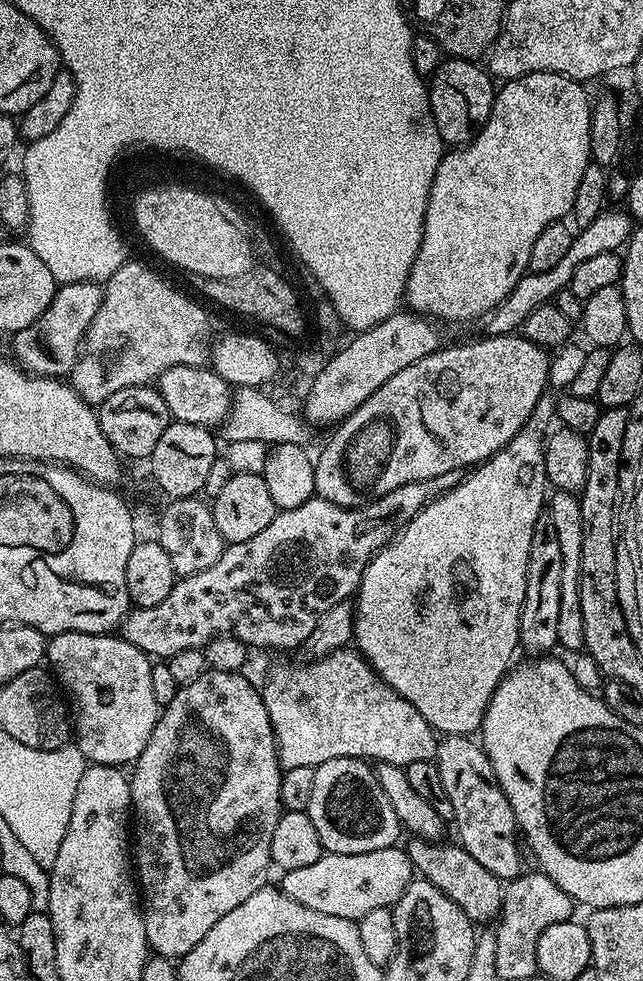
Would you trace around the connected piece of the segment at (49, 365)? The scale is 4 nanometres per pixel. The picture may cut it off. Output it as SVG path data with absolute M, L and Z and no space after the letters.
M96 282L59 285L50 306L42 310L42 318L38 318L38 322L34 322L26 330L18 330L11 337L10 352L16 363L33 376L67 377L80 354L84 331L94 320L94 314L103 297L101 285Z

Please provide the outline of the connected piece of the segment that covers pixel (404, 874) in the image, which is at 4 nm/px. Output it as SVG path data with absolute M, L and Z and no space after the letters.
M393 846L370 850L366 854L330 852L320 856L318 862L290 870L279 878L280 891L294 898L294 902L302 902L302 906L310 906L310 910L318 910L318 914L334 914L334 918L355 922L362 918L362 914L370 914L370 910L382 910L397 904L404 891L412 885L414 869L407 851Z

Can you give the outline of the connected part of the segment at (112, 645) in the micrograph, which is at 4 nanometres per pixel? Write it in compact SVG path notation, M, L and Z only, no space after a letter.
M63 632L48 640L46 660L52 663L50 668L55 679L70 697L70 708L74 713L74 743L85 761L113 766L128 766L135 762L142 750L146 750L146 742L150 742L150 734L158 719L154 686L150 686L153 661L149 656L116 634Z

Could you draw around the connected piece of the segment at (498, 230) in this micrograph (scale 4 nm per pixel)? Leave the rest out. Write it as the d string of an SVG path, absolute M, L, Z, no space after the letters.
M535 72L517 80L501 83L486 126L482 126L480 133L468 144L445 151L442 162L438 162L438 174L434 174L434 182L430 186L422 242L414 260L414 266L408 275L408 284L404 288L404 300L411 311L437 322L446 320L450 324L468 324L471 320L479 321L487 316L489 310L498 306L502 302L502 298L506 298L506 294L510 294L510 290L514 290L514 286L518 286L520 279L529 271L530 250L534 250L534 241L538 239L538 234L542 234L542 230L546 230L546 226L563 221L571 213L574 190L578 190L582 170L586 170L586 166L590 163L592 104L590 96L588 100L587 94L584 93L584 88L585 85L581 81L571 80L562 74L553 72Z

